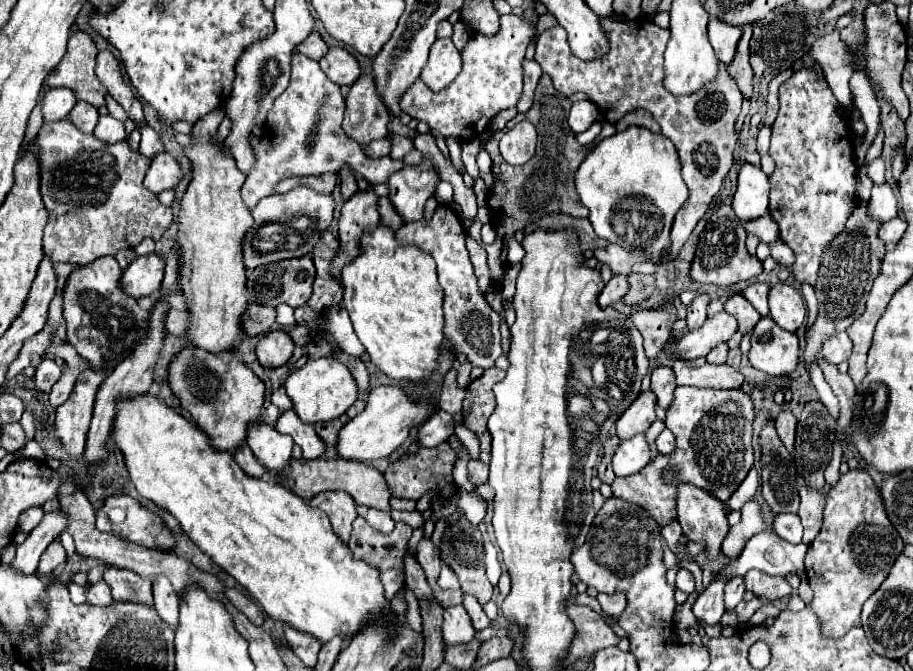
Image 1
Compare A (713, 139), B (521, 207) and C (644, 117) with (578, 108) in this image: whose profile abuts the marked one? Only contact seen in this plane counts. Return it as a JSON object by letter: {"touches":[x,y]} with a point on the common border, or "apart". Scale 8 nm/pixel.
{"A":{"touches":[596,106]},"B":{"touches":[567,120]},"C":"apart"}

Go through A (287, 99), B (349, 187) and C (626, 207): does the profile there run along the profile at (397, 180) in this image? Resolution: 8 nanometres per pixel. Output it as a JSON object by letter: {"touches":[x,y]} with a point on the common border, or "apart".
{"A":{"touches":[394,172]},"B":"apart","C":"apart"}

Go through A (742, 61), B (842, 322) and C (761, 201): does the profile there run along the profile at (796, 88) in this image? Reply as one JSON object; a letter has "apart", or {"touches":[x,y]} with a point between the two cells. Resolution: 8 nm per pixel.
{"A":"apart","B":{"touches":[831,240]},"C":{"touches":[768,194]}}

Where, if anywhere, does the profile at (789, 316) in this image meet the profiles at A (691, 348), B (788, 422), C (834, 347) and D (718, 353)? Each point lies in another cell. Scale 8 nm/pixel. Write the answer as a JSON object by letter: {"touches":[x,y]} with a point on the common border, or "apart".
{"A":"apart","B":"apart","C":"apart","D":"apart"}

